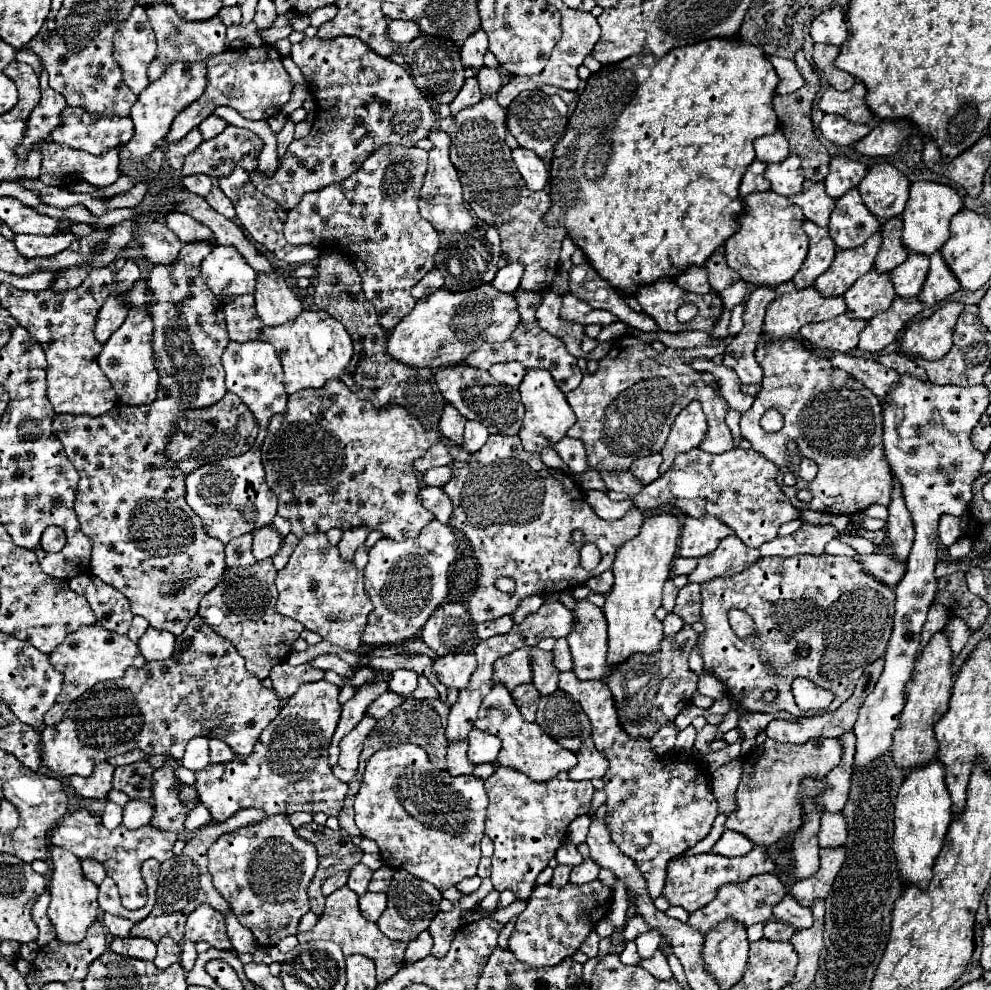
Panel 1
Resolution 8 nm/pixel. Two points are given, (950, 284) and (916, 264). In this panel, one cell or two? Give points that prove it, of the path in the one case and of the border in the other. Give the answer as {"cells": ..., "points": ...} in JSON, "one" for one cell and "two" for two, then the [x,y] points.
{"cells":"two","points":[[918,296],[921,292],[921,289],[923,288],[923,285],[925,284],[929,272],[929,256]]}

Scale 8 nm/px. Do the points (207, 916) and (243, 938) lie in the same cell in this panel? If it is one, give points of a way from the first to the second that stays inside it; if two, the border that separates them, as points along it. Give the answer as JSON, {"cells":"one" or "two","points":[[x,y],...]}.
{"cells":"two","points":[[223,914],[226,923],[227,935],[230,937],[232,943],[232,950]]}

